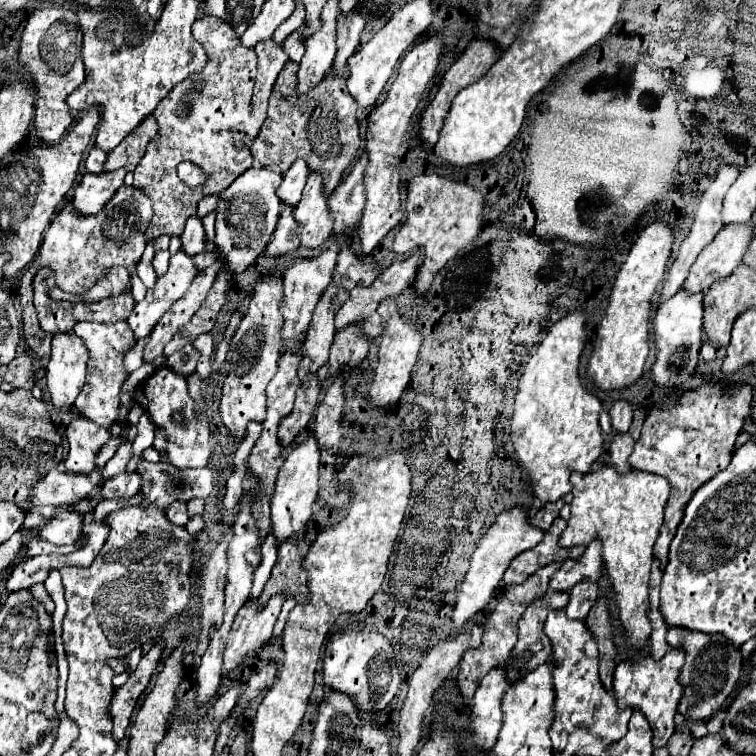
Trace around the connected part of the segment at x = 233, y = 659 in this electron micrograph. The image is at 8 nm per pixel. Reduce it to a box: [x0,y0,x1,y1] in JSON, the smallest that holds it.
[223,594,285,676]

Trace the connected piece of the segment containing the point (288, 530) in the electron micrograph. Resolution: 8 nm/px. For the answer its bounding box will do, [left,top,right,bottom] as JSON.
[271,436,321,544]

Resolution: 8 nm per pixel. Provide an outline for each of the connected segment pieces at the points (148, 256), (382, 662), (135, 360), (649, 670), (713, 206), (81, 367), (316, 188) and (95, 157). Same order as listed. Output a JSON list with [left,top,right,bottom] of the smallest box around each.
[[137,238,157,288],[323,628,401,712],[125,336,149,372],[613,648,685,746],[661,164,739,302],[47,332,89,408],[295,172,333,248],[85,146,107,172]]

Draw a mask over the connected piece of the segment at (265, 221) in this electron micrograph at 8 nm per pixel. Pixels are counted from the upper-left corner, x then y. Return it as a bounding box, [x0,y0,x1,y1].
[215,168,283,274]

